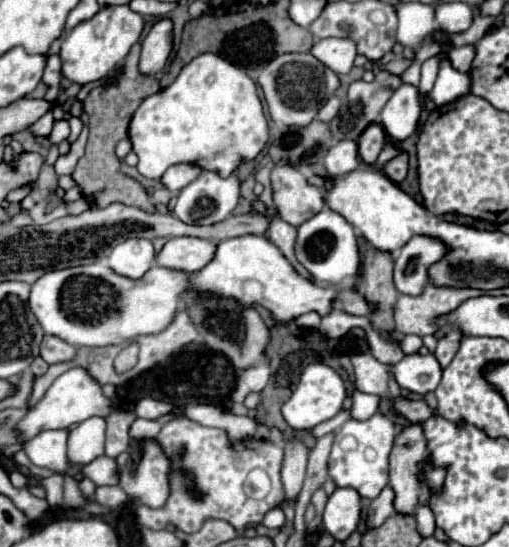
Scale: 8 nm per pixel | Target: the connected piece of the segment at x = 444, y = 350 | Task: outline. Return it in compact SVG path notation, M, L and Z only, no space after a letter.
M453 329L447 337L439 339L439 345L437 345L437 351L435 351L435 357L441 365L441 369L445 369L449 365L449 361L455 357L457 349L459 349L459 341L461 341L461 333L457 329Z

